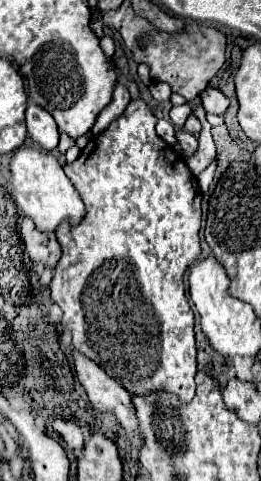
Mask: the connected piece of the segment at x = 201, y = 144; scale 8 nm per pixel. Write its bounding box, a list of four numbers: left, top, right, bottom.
[186,105,216,175]

